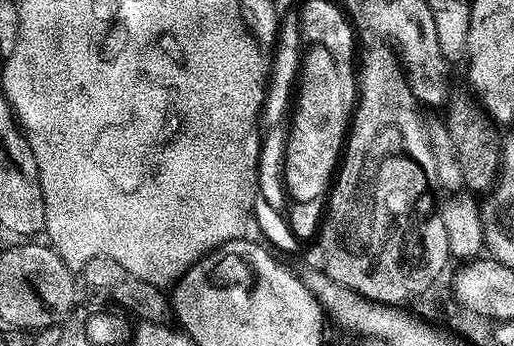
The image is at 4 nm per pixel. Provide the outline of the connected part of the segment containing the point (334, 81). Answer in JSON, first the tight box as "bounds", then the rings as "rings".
{"bounds":[283,44,349,199],"rings":[[[312,44],[307,54],[304,55],[303,61],[298,66],[298,76],[297,76],[297,92],[293,97],[293,112],[289,117],[289,128],[287,131],[287,143],[286,143],[286,153],[284,155],[283,163],[283,184],[287,187],[287,195],[293,195],[294,198],[309,199],[311,197],[317,196],[317,191],[328,191],[329,186],[332,184],[333,178],[337,173],[337,166],[341,161],[341,154],[345,149],[345,142],[349,136],[349,105],[347,109],[347,89],[343,86],[343,79],[345,79],[344,74],[339,72],[335,63],[333,63],[333,58],[329,51],[325,47],[317,44]]]}

